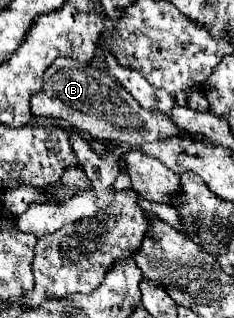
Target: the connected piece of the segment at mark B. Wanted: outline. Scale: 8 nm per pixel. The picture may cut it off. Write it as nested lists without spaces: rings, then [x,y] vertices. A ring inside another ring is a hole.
[[[99,50],[97,56],[85,64],[73,58],[57,58],[45,72],[45,90],[31,100],[31,112],[37,118],[63,120],[75,130],[87,132],[95,140],[113,140],[121,150],[179,134],[169,116],[151,114],[129,96],[129,92],[111,76],[107,60]]]

